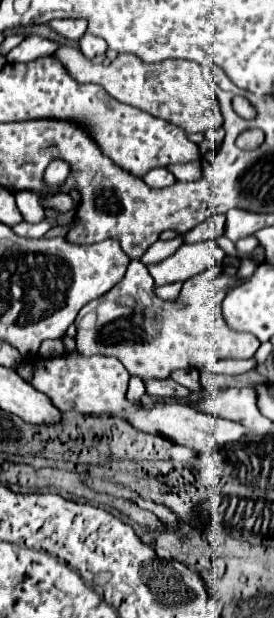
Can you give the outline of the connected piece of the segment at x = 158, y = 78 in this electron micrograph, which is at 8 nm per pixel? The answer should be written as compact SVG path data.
M67 45L61 47L55 53L55 57L65 65L65 69L79 83L97 83L97 85L105 87L105 91L111 97L115 97L117 101L133 105L133 107L147 111L155 117L163 117L175 125L181 125L187 133L193 133L193 129L199 129L199 125L191 125L193 119L195 119L195 123L197 123L197 119L203 119L201 131L219 129L223 125L223 117L219 117L221 109L219 109L215 89L208 83L211 74L210 66L199 65L199 63L185 61L185 59L167 59L161 63L143 63L139 57L133 57L133 55L119 55L109 65L97 65L97 63L91 63L79 49L67 47Z

